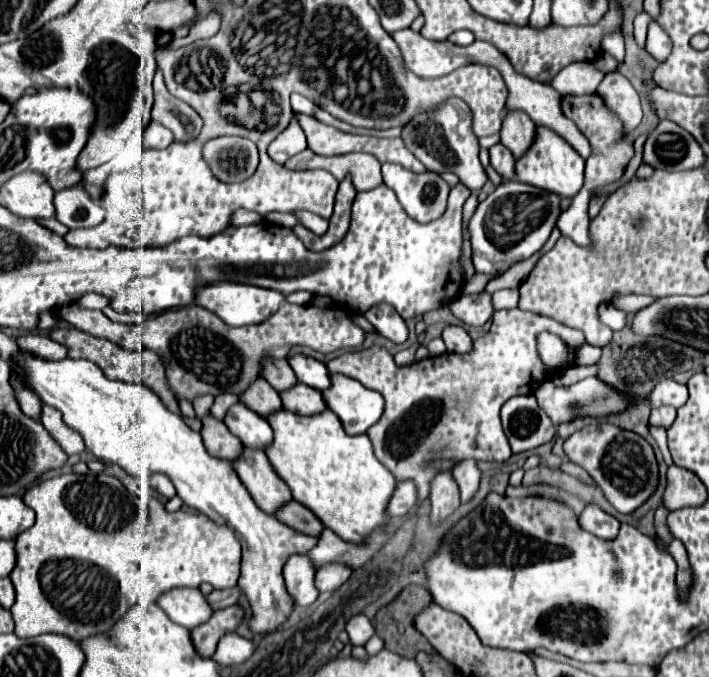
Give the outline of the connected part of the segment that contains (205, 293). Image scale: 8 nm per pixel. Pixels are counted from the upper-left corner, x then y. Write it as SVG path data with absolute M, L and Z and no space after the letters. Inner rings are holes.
M220 282L220 284L200 284L196 286L194 304L214 312L218 318L222 318L228 326L246 326L246 324L260 324L272 316L280 304L284 302L284 296L280 292L248 286L248 284L232 284L232 282Z

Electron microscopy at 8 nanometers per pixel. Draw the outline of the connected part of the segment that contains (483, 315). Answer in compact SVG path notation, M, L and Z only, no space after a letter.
M488 292L458 296L448 304L448 308L468 326L484 326L494 314L492 296Z

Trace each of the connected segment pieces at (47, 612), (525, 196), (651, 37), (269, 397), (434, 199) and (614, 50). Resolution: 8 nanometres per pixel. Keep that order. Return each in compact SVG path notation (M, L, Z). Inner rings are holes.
M104 472L100 474L62 474L44 482L34 484L32 488L26 490L26 494L22 496L24 504L30 506L36 512L36 522L32 528L24 530L22 534L16 536L16 566L10 574L14 590L16 590L16 602L12 606L12 618L16 622L16 630L14 634L20 638L28 638L28 636L36 636L40 632L54 632L54 634L64 634L76 642L98 634L98 632L106 632L106 628L112 628L116 624L118 618L124 616L124 612L138 602L156 602L156 598L164 592L168 592L170 588L180 588L180 586L188 586L188 588L198 588L202 582L210 582L214 588L234 588L238 582L238 574L240 574L240 544L234 536L234 532L230 528L224 526L216 526L212 524L212 520L208 520L202 514L188 514L188 512L166 512L164 504L160 500L142 500L134 494L130 494L122 482L114 476L108 476ZM150 514L158 514L158 518L150 520Z
M504 180L486 200L478 204L468 220L472 262L476 272L502 274L512 264L536 254L552 234L558 216L562 214L560 196L518 180Z
M652 22L648 28L648 38L646 38L644 50L658 62L664 62L668 58L668 52L672 50L672 42L668 40L668 34L656 22Z
M264 378L254 380L252 386L248 386L240 394L240 402L260 416L268 416L270 412L276 412L282 408L278 392L274 388L270 388L270 384Z
M382 164L384 184L392 188L406 214L418 222L432 222L446 210L450 186L436 172L410 172L400 164Z
M614 32L614 34L608 34L604 36L602 40L602 50L610 56L616 56L618 62L624 60L624 38L620 32Z

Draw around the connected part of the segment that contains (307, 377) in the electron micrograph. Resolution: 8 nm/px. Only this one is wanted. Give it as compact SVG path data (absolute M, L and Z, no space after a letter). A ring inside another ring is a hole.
M296 354L296 356L288 358L288 364L292 366L298 382L308 384L308 386L312 386L312 388L316 388L320 392L330 386L328 368L322 362L314 360L310 356L304 356L304 354Z

